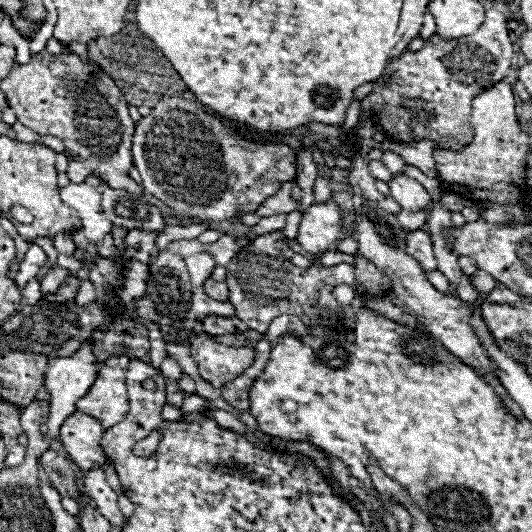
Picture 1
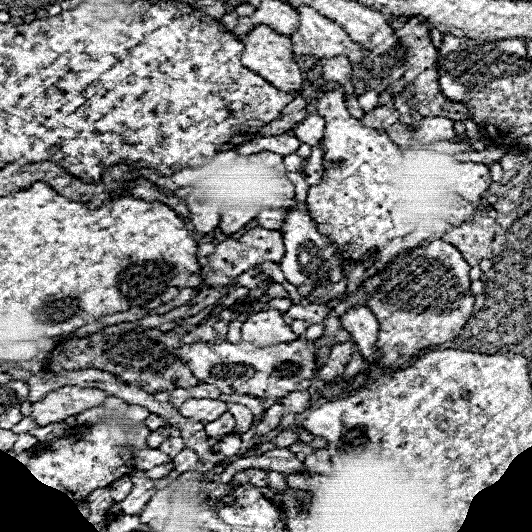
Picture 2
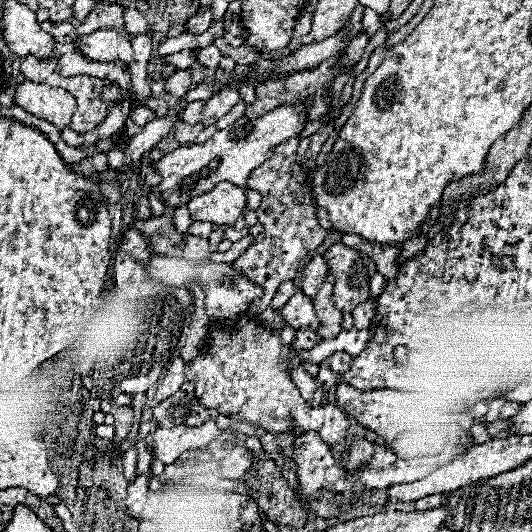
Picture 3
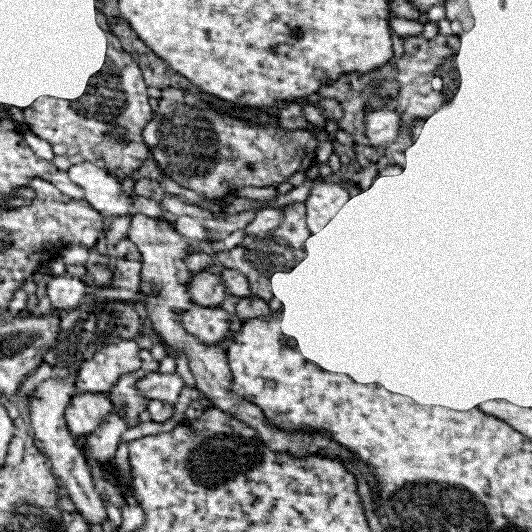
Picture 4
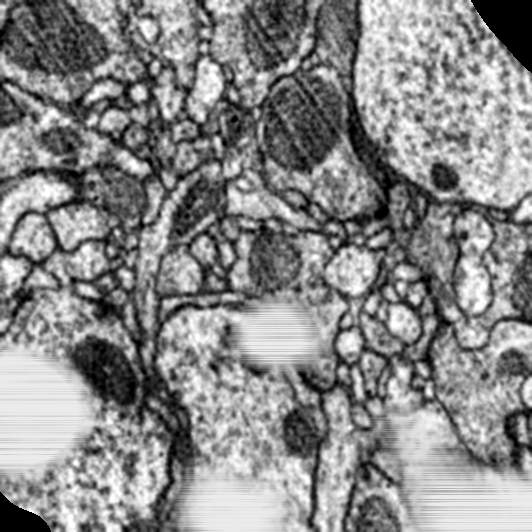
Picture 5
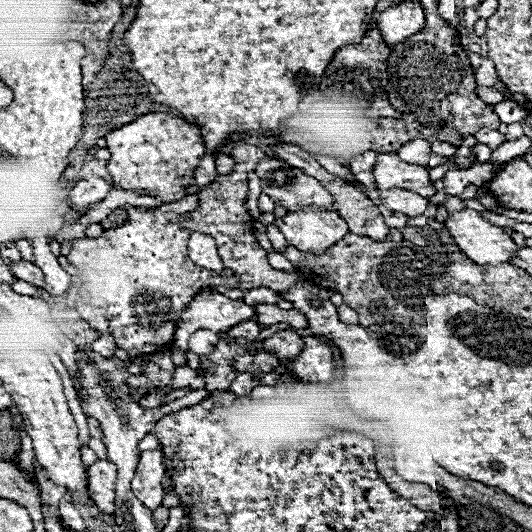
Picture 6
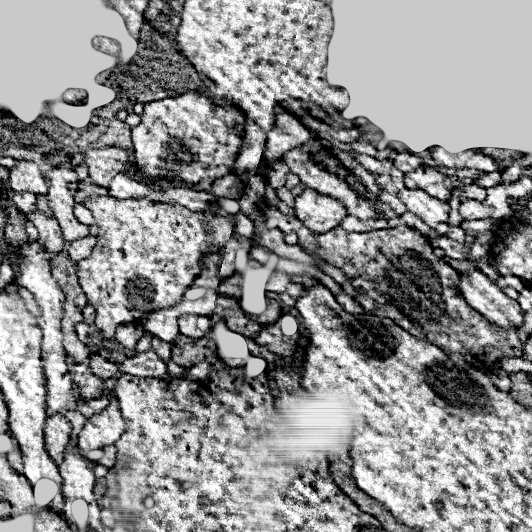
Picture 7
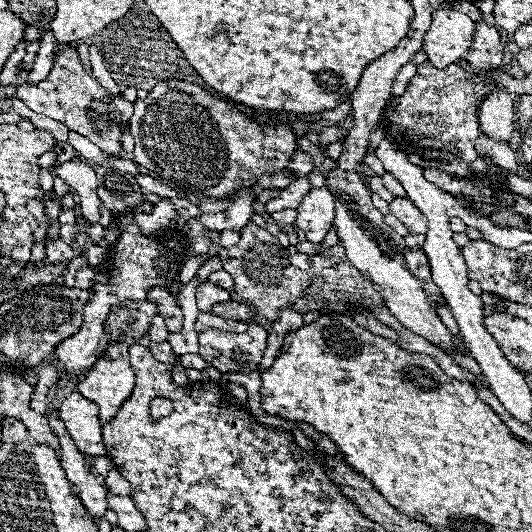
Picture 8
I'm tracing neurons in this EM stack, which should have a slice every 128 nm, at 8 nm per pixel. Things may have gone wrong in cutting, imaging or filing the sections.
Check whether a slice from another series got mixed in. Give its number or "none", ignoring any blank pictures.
none

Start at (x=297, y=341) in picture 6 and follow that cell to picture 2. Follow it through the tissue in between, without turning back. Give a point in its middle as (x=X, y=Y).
(x=233, y=219)

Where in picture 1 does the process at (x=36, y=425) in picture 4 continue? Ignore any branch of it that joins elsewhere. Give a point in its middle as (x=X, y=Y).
(x=69, y=379)

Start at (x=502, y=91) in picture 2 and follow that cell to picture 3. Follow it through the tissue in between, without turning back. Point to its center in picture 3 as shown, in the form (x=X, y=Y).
(x=232, y=530)

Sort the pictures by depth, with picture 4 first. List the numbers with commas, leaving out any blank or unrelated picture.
4, 5, 1, 8, 3, 2, 7, 6

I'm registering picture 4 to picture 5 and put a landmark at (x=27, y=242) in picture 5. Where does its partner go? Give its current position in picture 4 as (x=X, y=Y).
(x=85, y=424)

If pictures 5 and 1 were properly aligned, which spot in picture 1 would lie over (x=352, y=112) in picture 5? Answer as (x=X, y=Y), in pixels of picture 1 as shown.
(x=212, y=116)

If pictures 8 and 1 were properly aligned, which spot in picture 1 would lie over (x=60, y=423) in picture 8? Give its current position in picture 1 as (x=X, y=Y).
(x=59, y=441)

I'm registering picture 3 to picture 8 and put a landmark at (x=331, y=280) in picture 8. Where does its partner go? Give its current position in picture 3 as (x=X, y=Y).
(x=280, y=187)

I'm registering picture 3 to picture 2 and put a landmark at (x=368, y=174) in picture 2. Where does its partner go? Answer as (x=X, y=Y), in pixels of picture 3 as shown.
(x=248, y=388)

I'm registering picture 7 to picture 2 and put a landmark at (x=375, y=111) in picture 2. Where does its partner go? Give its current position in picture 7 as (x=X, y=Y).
(x=74, y=303)

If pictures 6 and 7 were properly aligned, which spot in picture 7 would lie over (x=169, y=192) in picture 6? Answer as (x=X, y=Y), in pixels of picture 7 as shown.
(x=192, y=172)

